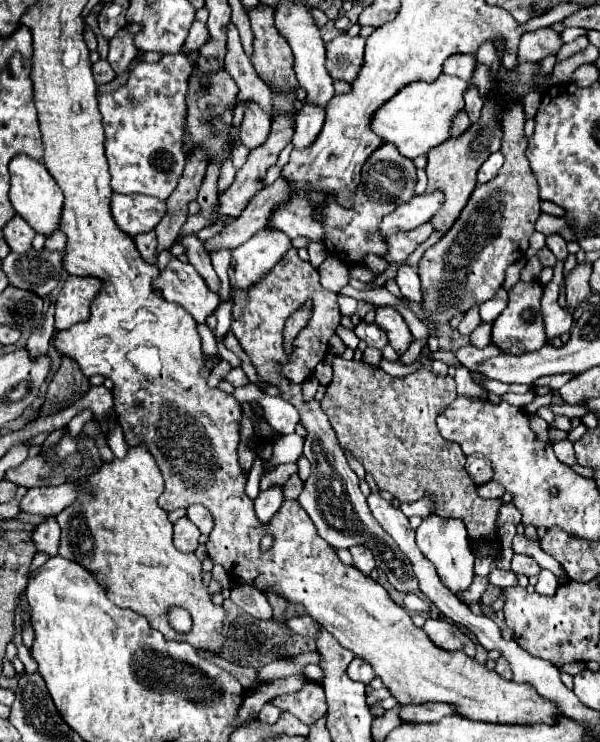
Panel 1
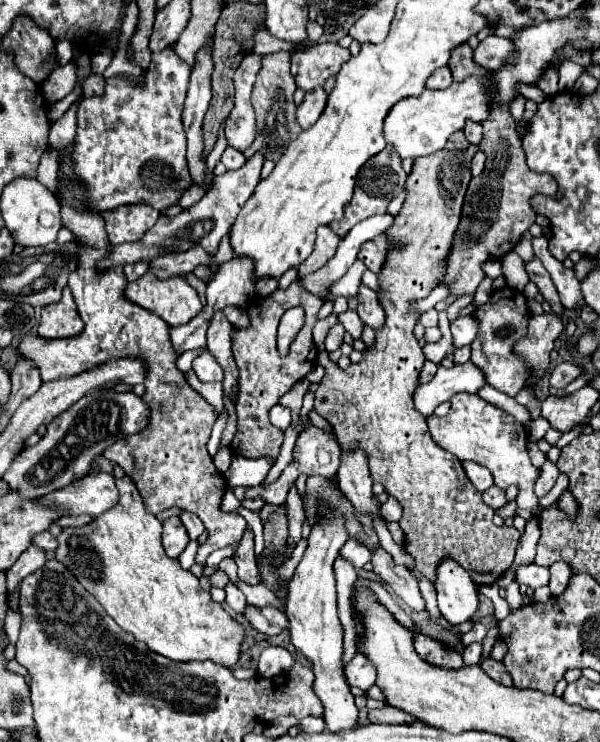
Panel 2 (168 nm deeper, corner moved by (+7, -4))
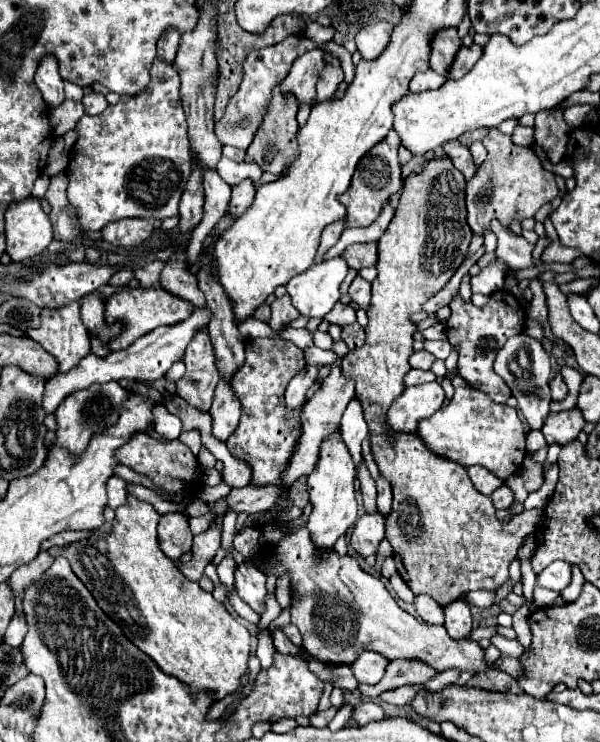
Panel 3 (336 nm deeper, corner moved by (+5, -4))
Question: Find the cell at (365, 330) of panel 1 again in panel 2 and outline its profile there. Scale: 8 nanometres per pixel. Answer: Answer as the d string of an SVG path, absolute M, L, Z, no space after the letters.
M344 311L338 315L338 321L344 325L344 329L354 337L354 339L360 339L362 337L362 321L358 317L356 311Z

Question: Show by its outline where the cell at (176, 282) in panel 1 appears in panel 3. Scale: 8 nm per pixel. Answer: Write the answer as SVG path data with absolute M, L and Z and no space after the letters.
M122 287L114 295L110 295L108 301L106 301L106 321L108 323L114 323L114 321L124 323L122 335L118 339L110 341L110 349L112 351L126 349L130 343L134 343L134 339L150 333L152 329L156 329L160 325L174 325L174 323L180 323L180 321L188 319L192 315L192 311L194 311L194 305L190 301L178 299L176 295L168 293L162 287L150 287L150 289Z

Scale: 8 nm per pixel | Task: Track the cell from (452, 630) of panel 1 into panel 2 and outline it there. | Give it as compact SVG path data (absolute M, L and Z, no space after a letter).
M416 635L414 649L426 663L432 663L436 667L446 667L446 669L460 669L462 667L460 653L448 651L448 647L444 647L444 643L440 643L428 635Z

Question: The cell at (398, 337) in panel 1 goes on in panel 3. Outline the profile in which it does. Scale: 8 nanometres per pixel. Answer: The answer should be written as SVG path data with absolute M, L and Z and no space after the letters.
M360 275L352 281L350 285L350 297L354 303L358 303L358 307L366 309L370 307L370 297L372 297L372 291L370 291L370 283L364 281Z

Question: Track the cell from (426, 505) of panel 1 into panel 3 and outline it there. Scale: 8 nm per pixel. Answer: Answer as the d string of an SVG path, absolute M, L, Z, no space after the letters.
M378 477L376 487L378 487L378 511L384 517L388 517L390 509L392 509L392 489L390 489L390 483L386 479Z

